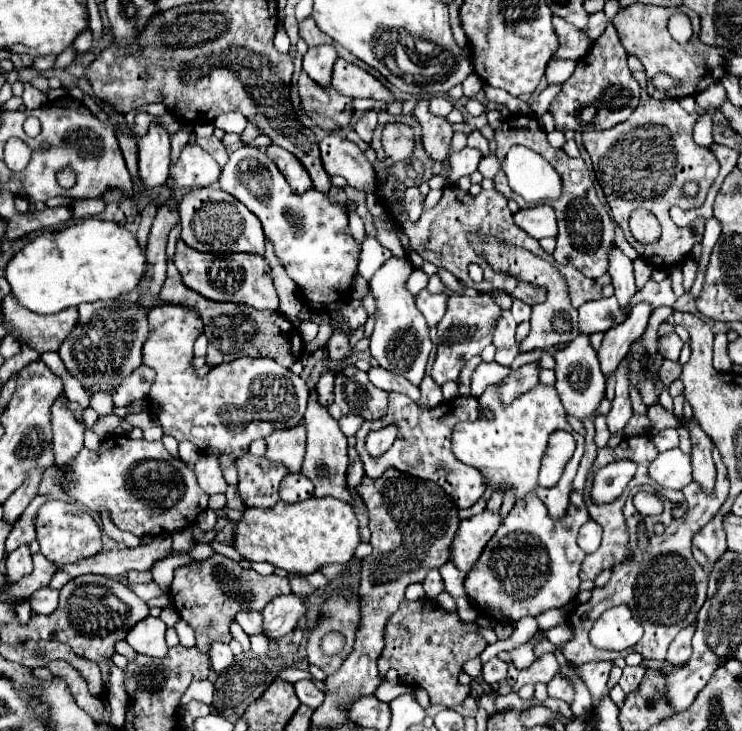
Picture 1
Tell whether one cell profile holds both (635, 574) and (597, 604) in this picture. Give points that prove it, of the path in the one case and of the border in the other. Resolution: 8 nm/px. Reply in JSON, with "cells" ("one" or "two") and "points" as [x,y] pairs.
{"cells":"one","points":[[613,585]]}

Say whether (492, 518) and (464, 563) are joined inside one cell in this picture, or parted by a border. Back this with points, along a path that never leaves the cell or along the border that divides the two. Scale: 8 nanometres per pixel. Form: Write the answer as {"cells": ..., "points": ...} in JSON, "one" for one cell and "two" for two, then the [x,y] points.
{"cells":"one","points":[[475,540]]}

